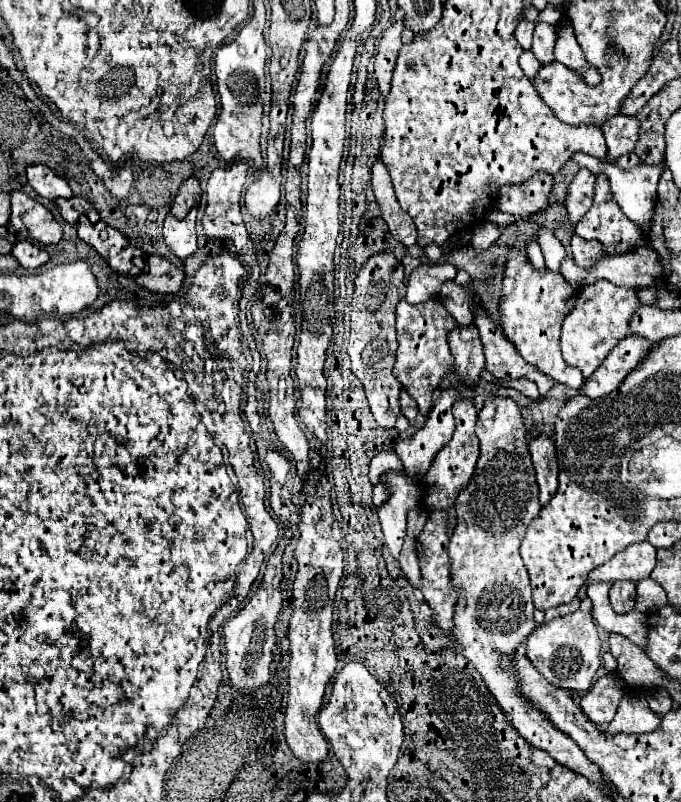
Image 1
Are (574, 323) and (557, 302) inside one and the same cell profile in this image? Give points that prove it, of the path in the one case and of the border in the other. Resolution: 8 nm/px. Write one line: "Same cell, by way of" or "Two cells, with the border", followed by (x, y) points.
Two cells, with the border (578, 291), (576, 306), (564, 319), (559, 340), (561, 343), (561, 354), (566, 365), (578, 368), (582, 372), (584, 379)

